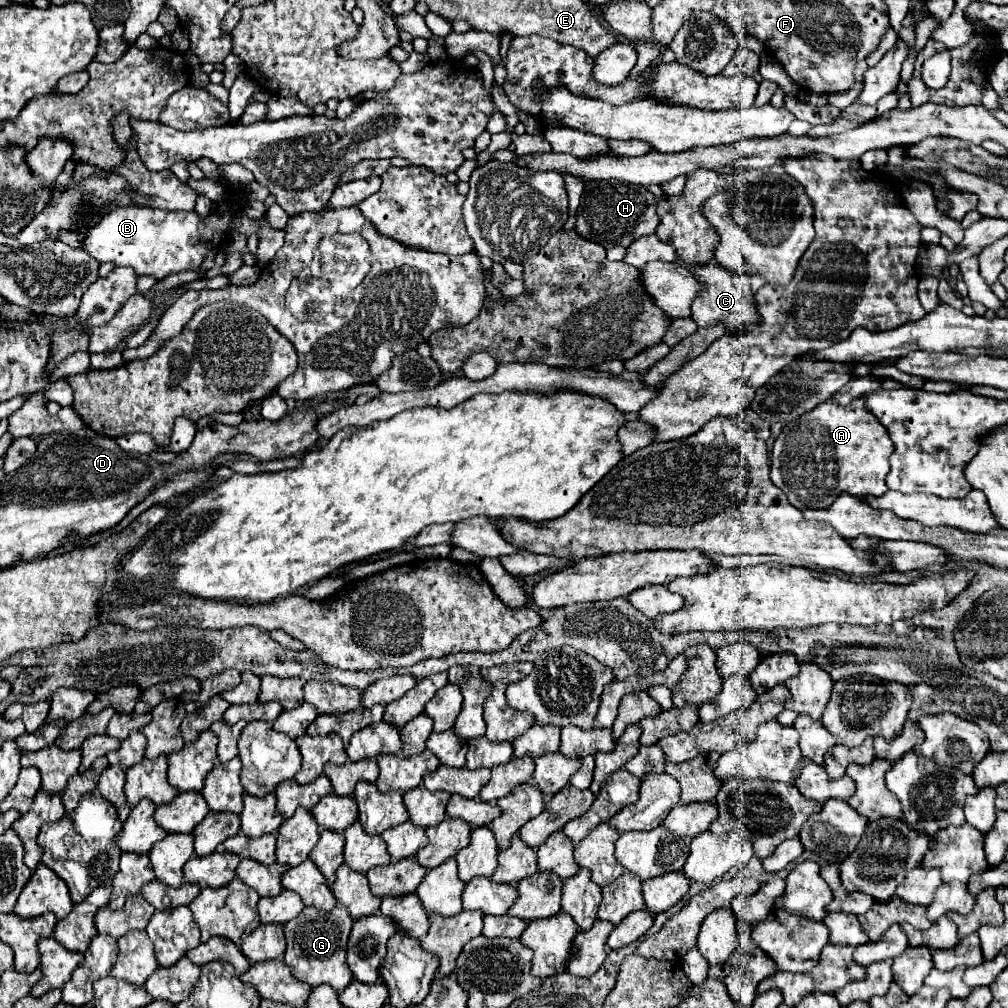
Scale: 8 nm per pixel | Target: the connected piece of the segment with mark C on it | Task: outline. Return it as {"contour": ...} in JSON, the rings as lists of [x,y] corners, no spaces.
{"contour":[[[707,262],[703,266],[687,266],[689,272],[693,272],[693,276],[697,276],[697,280],[701,280],[701,284],[705,288],[701,288],[699,298],[693,300],[691,304],[691,318],[699,324],[699,326],[711,326],[717,322],[725,322],[727,330],[737,330],[741,326],[753,326],[759,320],[755,302],[753,302],[753,292],[749,288],[749,278],[747,276],[737,276],[735,272],[723,272],[725,268],[717,266],[717,262]]]}

